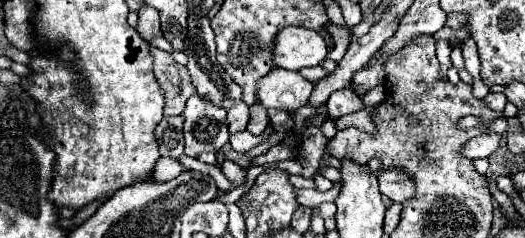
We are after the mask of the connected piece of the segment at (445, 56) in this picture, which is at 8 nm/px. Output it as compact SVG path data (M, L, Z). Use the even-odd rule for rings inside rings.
M437 40L437 58L439 58L439 64L441 64L441 74L447 76L447 70L451 66L451 44L447 40Z

